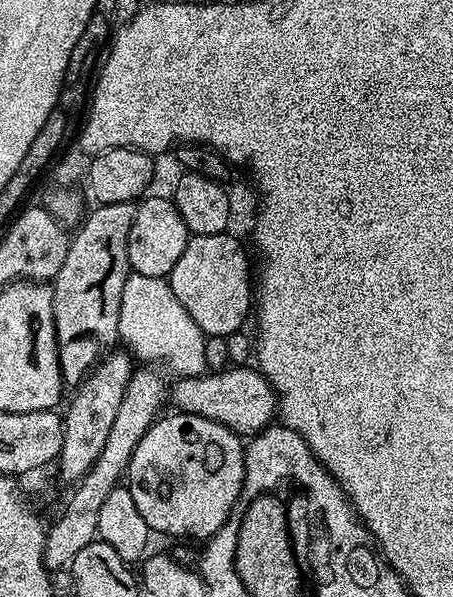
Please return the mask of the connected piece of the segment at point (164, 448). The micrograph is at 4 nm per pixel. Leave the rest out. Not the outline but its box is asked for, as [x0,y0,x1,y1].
[125,411,245,542]

